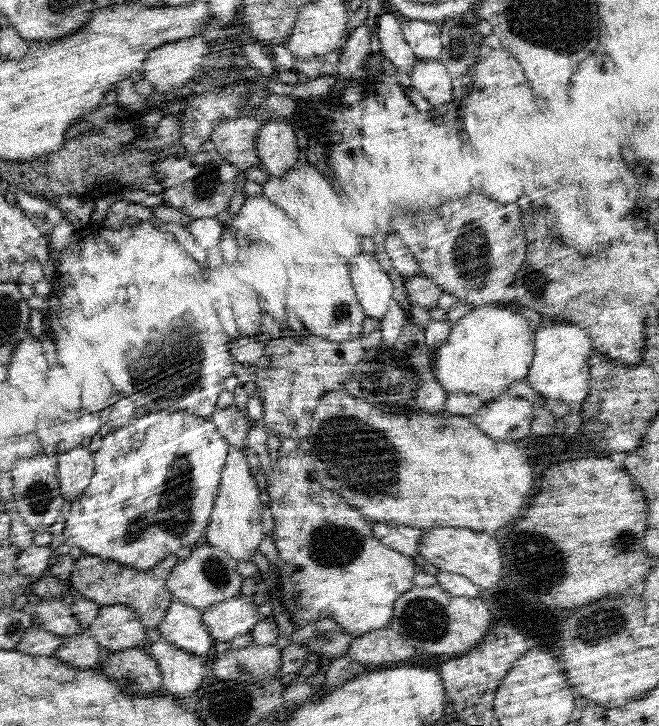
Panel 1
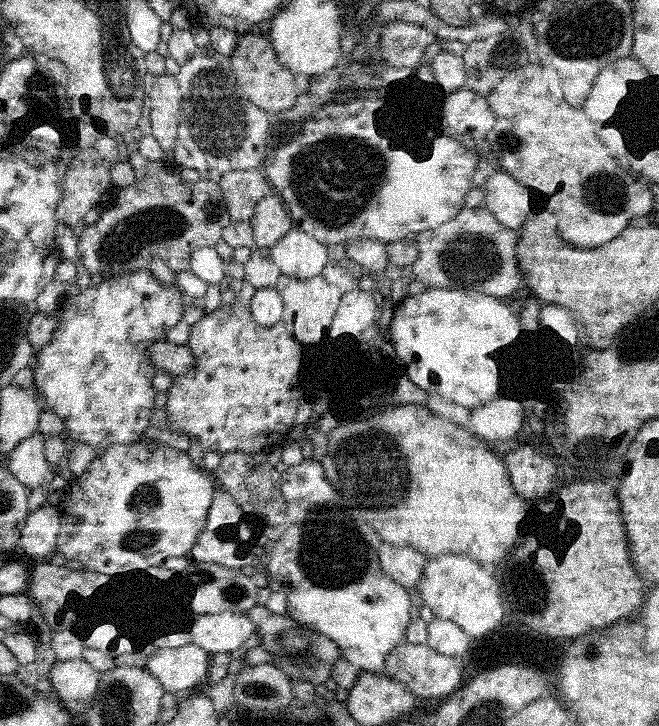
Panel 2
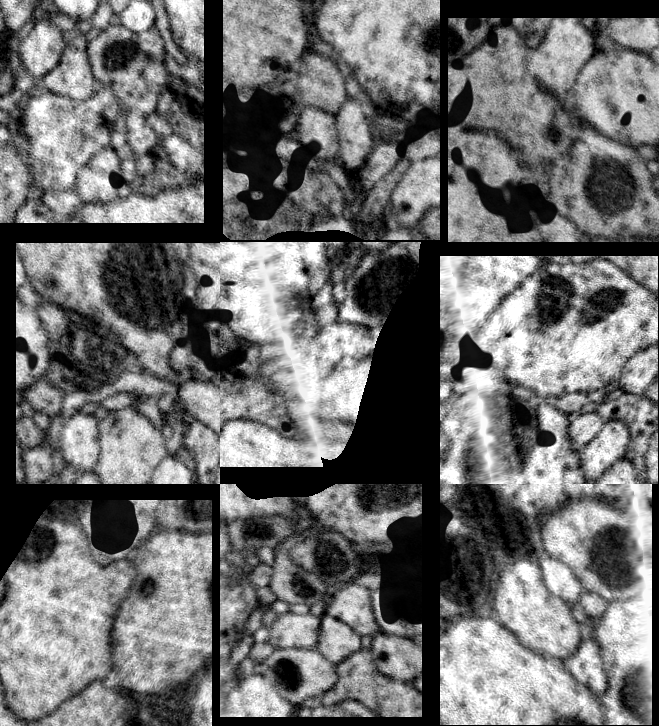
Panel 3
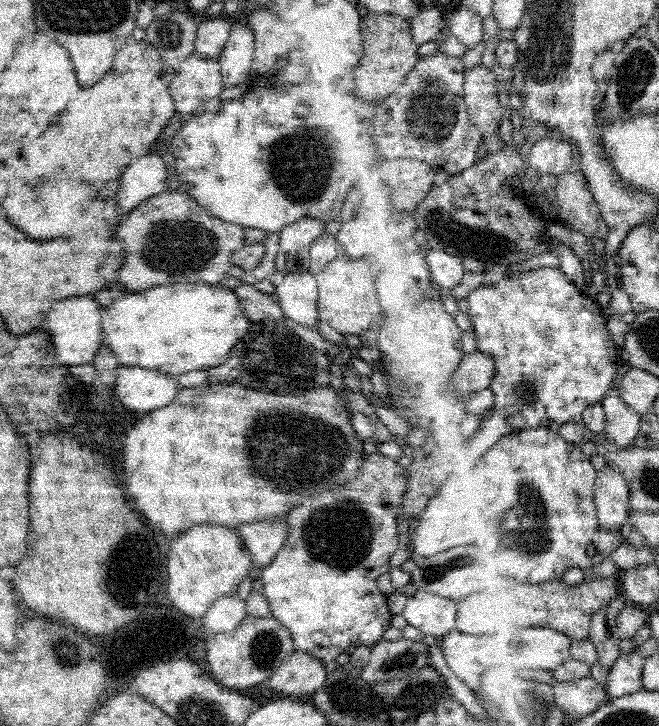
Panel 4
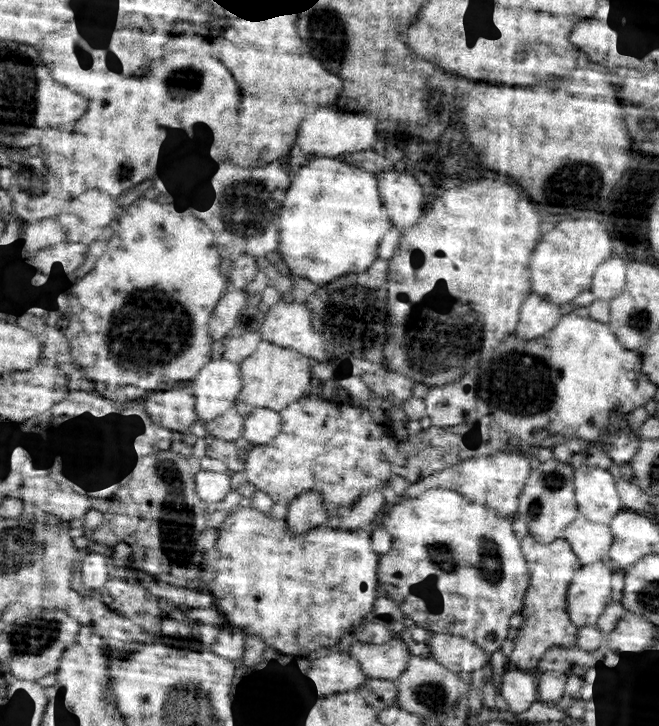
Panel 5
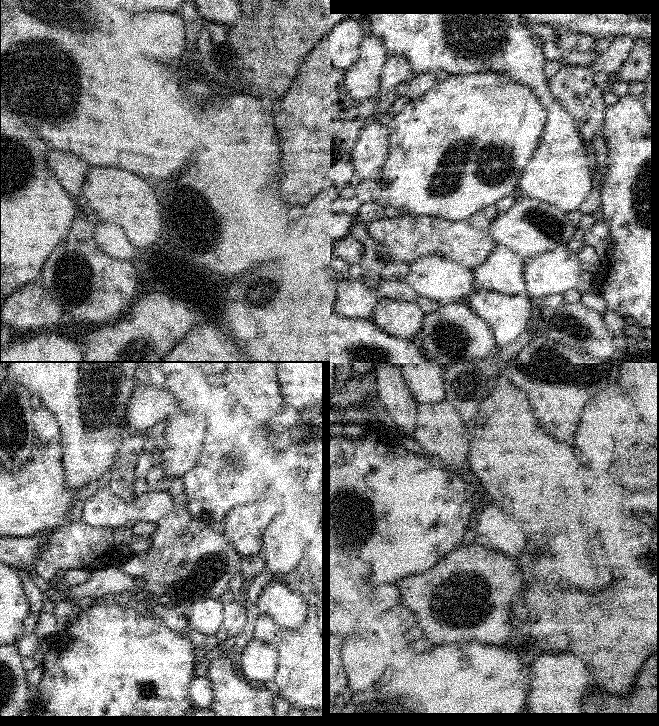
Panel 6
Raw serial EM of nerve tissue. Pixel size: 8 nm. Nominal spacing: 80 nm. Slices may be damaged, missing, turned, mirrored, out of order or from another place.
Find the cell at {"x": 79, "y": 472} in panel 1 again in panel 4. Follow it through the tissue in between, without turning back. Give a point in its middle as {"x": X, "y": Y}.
{"x": 610, "y": 497}

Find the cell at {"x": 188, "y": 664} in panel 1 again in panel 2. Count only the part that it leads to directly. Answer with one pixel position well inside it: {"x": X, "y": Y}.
{"x": 180, "y": 669}

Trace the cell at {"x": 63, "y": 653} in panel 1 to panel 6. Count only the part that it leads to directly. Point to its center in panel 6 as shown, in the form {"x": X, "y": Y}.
{"x": 403, "y": 318}

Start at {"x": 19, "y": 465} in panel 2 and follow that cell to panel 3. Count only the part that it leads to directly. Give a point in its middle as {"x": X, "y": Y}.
{"x": 609, "y": 445}

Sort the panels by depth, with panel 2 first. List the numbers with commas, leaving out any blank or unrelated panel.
2, 5, 4, 6, 3, 1

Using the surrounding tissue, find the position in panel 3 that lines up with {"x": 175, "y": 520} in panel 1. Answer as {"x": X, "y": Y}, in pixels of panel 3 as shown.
{"x": 561, "y": 292}

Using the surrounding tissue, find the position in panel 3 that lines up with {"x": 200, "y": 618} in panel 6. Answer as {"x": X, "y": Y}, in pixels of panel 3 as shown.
{"x": 148, "y": 14}

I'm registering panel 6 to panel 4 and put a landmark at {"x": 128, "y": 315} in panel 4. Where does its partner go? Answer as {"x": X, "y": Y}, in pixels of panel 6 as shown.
{"x": 507, "y": 675}

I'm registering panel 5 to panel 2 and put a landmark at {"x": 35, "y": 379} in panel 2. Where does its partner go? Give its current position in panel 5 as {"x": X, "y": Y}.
{"x": 310, "y": 656}

